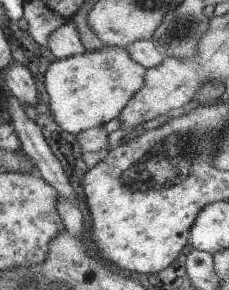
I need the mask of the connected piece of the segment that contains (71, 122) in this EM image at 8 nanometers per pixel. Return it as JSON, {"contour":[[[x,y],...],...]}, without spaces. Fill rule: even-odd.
{"contour":[[[105,45],[98,52],[85,51],[81,55],[57,60],[48,66],[45,86],[50,99],[54,122],[70,134],[110,122],[122,112],[132,96],[142,88],[146,68],[133,60],[126,48]]]}

